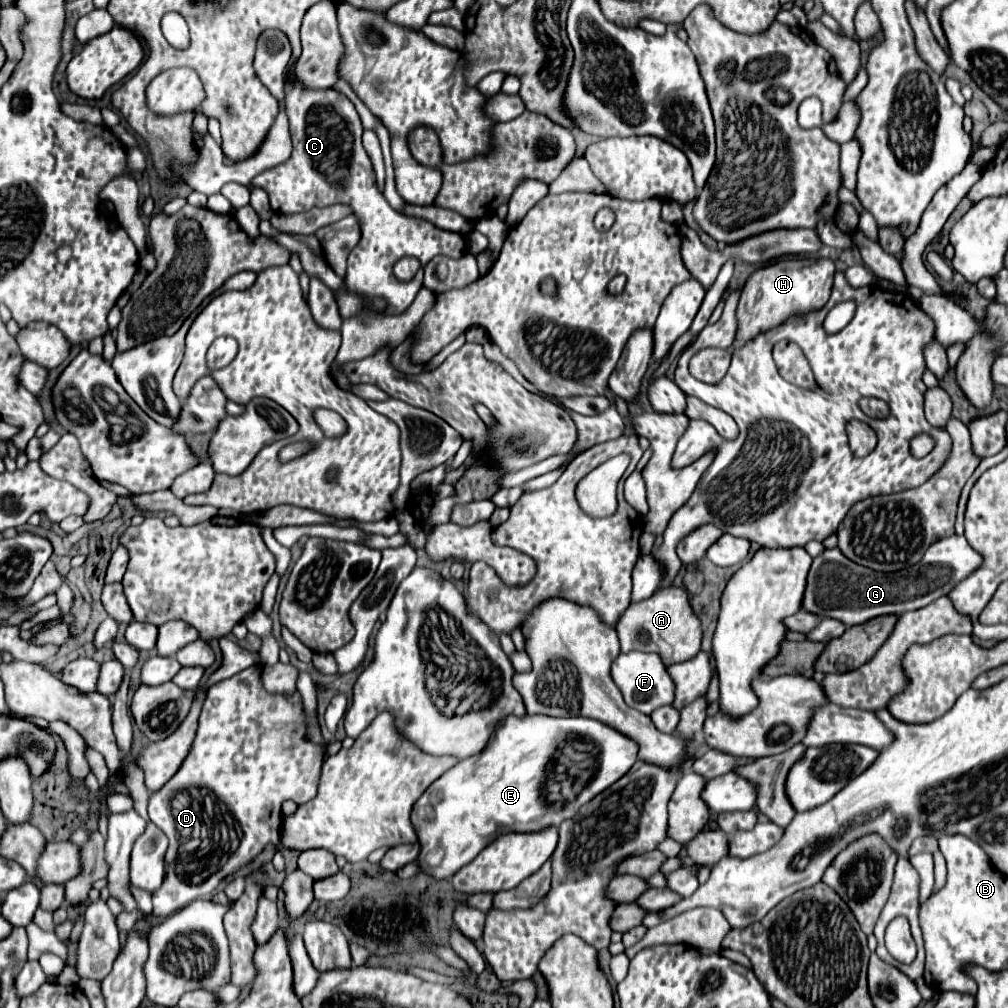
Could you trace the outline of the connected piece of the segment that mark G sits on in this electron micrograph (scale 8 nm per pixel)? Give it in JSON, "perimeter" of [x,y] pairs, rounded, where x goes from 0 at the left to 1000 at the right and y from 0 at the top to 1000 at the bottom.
{"perimeter":[[[951,531],[928,537],[910,561],[888,568],[864,566],[840,555],[836,549],[832,549],[832,545],[818,545],[813,553],[807,555],[795,604],[805,606],[813,614],[824,612],[836,616],[840,622],[860,618],[874,610],[894,610],[898,606],[914,604],[936,590],[941,590],[947,578],[963,570],[973,561],[973,557],[973,551],[959,539],[957,533]]]}

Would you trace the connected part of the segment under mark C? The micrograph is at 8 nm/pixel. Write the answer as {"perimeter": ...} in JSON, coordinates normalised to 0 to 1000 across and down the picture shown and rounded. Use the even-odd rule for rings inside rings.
{"perimeter":[[[289,80],[283,84],[281,102],[285,108],[289,128],[291,143],[289,156],[281,164],[273,164],[273,168],[257,172],[249,184],[259,186],[267,193],[269,207],[273,211],[287,213],[332,201],[346,203],[350,211],[356,215],[360,237],[352,243],[352,247],[346,253],[344,271],[340,275],[342,285],[332,289],[336,311],[340,316],[352,314],[366,303],[364,297],[370,295],[380,295],[384,299],[384,305],[380,309],[366,305],[368,311],[378,313],[400,311],[410,301],[414,289],[420,283],[420,267],[416,267],[408,279],[396,279],[390,273],[390,263],[398,255],[414,255],[418,263],[422,263],[436,251],[447,257],[455,257],[463,249],[461,237],[455,231],[434,227],[430,221],[422,217],[404,215],[382,203],[382,195],[374,189],[372,184],[368,158],[364,156],[360,144],[356,144],[358,134],[342,134],[361,130],[358,118],[344,96],[340,96],[330,87],[303,88],[300,84],[293,84]]]}

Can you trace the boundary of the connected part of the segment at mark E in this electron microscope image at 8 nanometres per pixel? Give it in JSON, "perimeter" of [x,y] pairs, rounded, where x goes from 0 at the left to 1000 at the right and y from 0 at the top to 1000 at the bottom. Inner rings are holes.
{"perimeter":[[[501,711],[475,749],[449,759],[430,775],[410,799],[408,816],[418,838],[414,850],[418,864],[434,874],[445,872],[467,856],[493,826],[533,826],[547,818],[555,820],[557,814],[568,811],[576,799],[616,773],[632,755],[632,743],[632,737],[624,731],[582,711]],[[559,739],[570,739],[578,751],[588,751],[590,747],[590,767],[586,767],[582,779],[570,787],[570,795],[547,799],[547,795],[543,795],[543,775],[547,775],[547,767],[551,767],[551,755],[555,755],[555,743],[559,743]],[[432,840],[439,840],[441,850],[436,860],[424,862],[420,850]]]}

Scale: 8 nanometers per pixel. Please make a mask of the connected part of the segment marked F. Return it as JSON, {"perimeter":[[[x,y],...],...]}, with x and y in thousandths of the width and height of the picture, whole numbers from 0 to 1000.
{"perimeter":[[[626,646],[620,650],[616,648],[610,654],[610,662],[606,662],[606,672],[614,682],[614,686],[618,688],[620,697],[640,709],[646,709],[650,703],[664,699],[668,695],[670,680],[662,668],[662,662],[650,648],[638,648],[638,646]]]}

